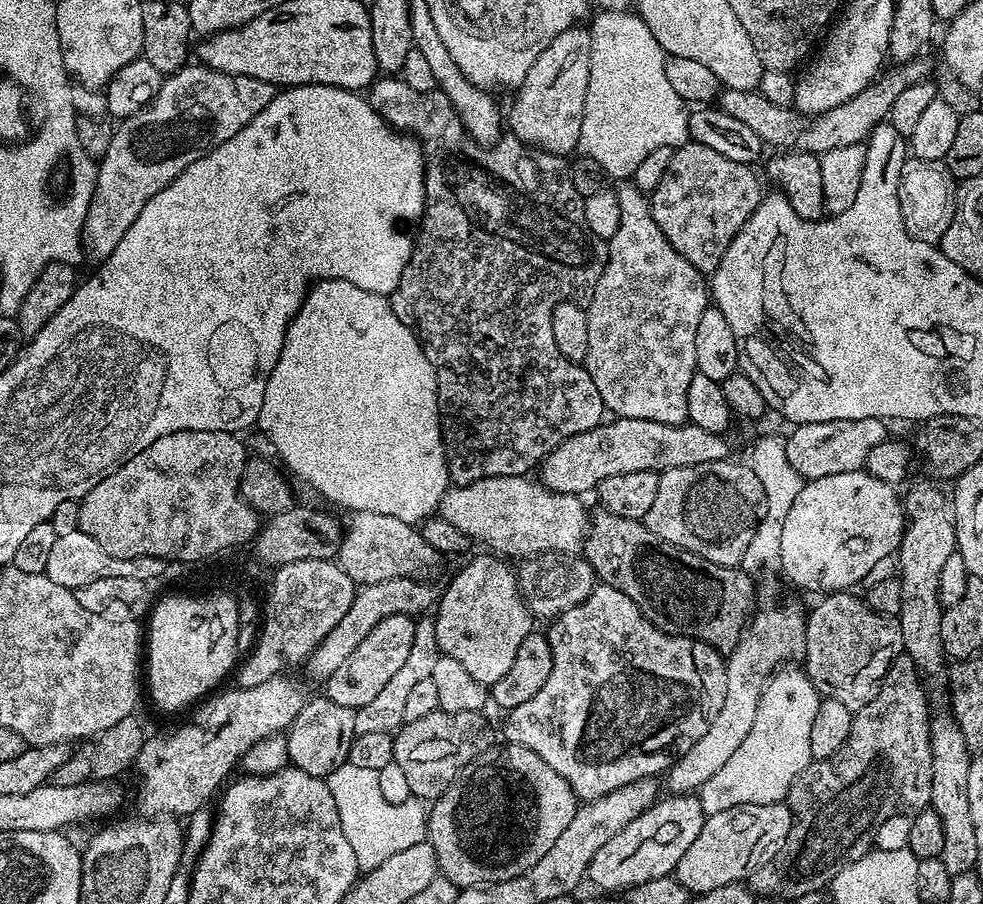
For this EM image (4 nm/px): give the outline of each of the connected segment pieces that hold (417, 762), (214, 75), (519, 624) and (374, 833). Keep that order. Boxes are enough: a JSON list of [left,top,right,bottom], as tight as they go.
[[394,712,493,802],[80,66,273,262],[434,554,534,686],[326,763,428,873]]

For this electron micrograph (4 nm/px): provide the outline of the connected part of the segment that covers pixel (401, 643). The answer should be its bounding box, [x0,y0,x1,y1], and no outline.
[326,614,416,709]

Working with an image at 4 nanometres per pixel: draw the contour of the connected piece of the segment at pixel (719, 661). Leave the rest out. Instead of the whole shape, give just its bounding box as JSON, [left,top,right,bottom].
[504,583,728,802]

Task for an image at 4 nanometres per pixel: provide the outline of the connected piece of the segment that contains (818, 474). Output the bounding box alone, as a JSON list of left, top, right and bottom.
[786,418,889,481]

